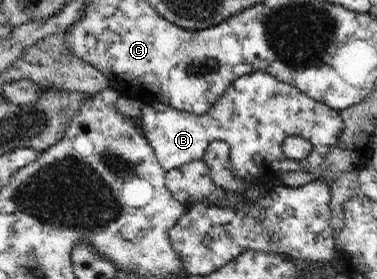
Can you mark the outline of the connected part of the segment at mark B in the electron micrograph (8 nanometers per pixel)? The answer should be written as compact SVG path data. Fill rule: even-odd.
M254 71L233 80L220 95L216 104L212 105L204 114L197 115L160 102L153 102L151 104L145 103L142 106L140 118L142 119L143 133L165 171L193 161L203 160L203 154L207 151L208 145L212 141L223 140L229 144L230 169L234 169L236 175L244 178L256 177L264 183L276 179L280 173L286 174L292 171L308 172L315 177L320 177L324 158L340 140L343 133L343 120L339 110L314 100L298 88L282 82L264 71ZM289 136L302 136L312 143L309 156L302 162L296 162L284 156L282 140L286 140Z

